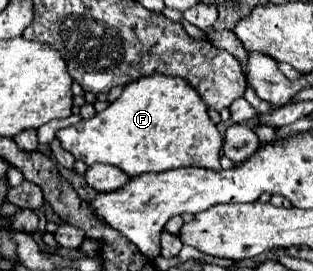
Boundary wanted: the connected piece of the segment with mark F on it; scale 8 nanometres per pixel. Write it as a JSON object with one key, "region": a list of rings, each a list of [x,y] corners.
{"region":[[[150,74],[126,84],[120,98],[108,104],[106,110],[96,112],[94,118],[58,130],[56,138],[60,138],[62,148],[76,160],[84,160],[88,166],[98,162],[112,164],[128,176],[164,172],[182,166],[222,170],[222,136],[210,120],[202,98],[178,76]]]}

